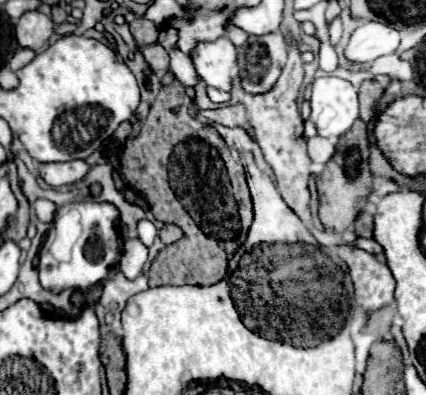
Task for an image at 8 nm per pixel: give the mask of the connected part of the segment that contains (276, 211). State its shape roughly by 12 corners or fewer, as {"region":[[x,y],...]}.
{"region":[[247,171],[253,223],[245,245],[317,245],[275,183]]}

